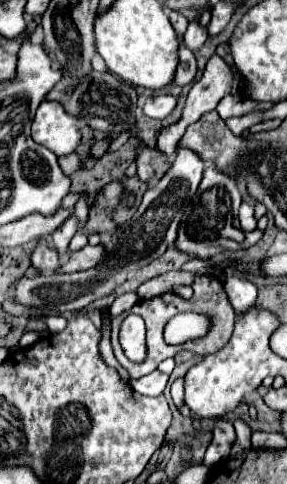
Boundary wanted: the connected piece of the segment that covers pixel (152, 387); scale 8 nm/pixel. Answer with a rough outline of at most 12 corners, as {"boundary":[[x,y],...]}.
{"boundary":[[159,370],[129,380],[131,388],[139,394],[163,394],[167,374]]}

